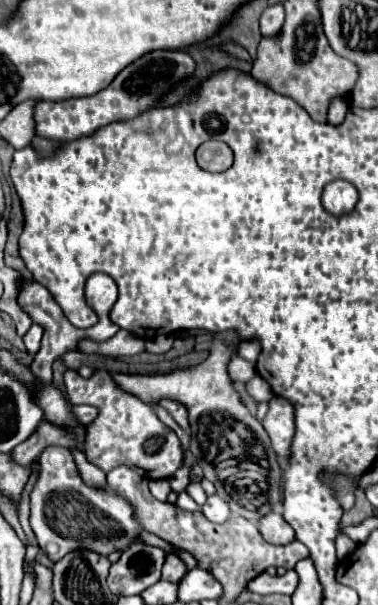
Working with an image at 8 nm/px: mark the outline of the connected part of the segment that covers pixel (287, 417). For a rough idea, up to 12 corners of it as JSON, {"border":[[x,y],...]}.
{"border":[[272,397],[262,427],[280,467],[288,463],[294,433],[292,405]]}

